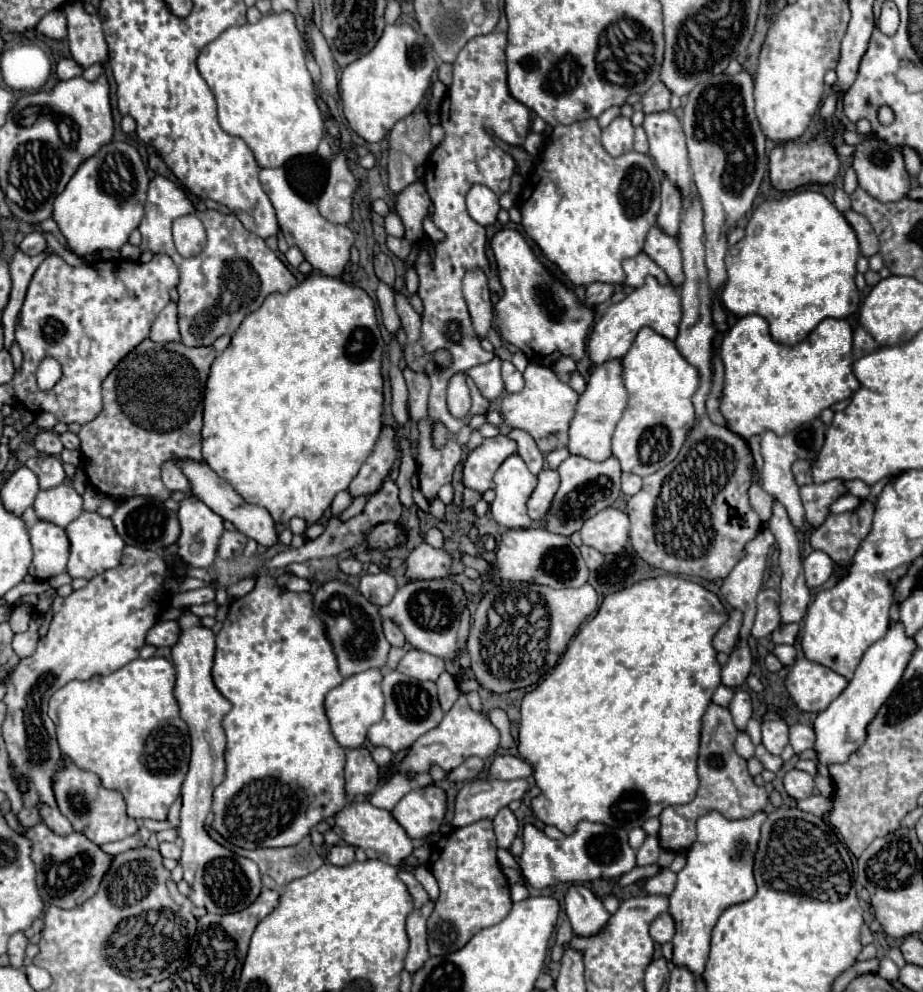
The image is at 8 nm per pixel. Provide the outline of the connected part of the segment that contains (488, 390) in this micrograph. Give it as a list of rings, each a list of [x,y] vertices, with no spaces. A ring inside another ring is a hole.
[[[497,355],[489,363],[469,369],[467,375],[475,381],[475,385],[487,399],[495,399],[501,395],[503,379],[501,379],[501,359]]]

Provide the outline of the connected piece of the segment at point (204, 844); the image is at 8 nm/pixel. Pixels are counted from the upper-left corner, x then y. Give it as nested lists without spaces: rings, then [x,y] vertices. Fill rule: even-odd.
[[[183,613],[179,619],[183,633],[177,645],[171,649],[173,665],[177,669],[175,697],[181,707],[181,719],[189,725],[191,749],[193,749],[191,761],[189,761],[189,773],[181,789],[183,807],[181,807],[179,835],[183,839],[183,855],[179,863],[185,871],[183,879],[191,885],[189,899],[193,901],[193,905],[205,907],[209,913],[225,915],[225,913],[237,913],[247,909],[259,897],[263,885],[261,885],[261,875],[255,861],[235,855],[227,847],[211,839],[209,833],[205,831],[205,817],[211,811],[213,791],[225,779],[223,717],[231,709],[231,703],[213,685],[211,667],[213,667],[213,655],[215,655],[215,635],[199,621],[201,619],[191,613]],[[189,869],[195,869],[193,879],[189,879]]]

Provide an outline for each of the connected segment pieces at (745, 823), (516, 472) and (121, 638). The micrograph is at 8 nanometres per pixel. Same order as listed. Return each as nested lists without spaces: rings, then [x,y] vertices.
[[[711,811],[697,821],[697,841],[687,851],[687,865],[677,873],[677,885],[669,897],[669,913],[677,925],[677,933],[673,937],[673,963],[677,967],[685,967],[693,975],[703,975],[711,929],[719,915],[727,907],[743,903],[755,895],[757,885],[753,879],[753,857],[765,817],[765,813],[755,813],[749,819],[729,821],[717,811]]]
[[[511,455],[495,473],[493,477],[495,481],[495,501],[491,503],[491,515],[493,519],[507,527],[507,529],[529,529],[533,519],[527,515],[527,499],[531,497],[533,489],[535,489],[535,483],[537,483],[537,477],[527,469],[525,461],[519,457],[519,455]]]
[[[125,547],[119,567],[95,575],[83,589],[73,591],[69,597],[55,597],[49,631],[39,639],[37,651],[21,659],[9,675],[7,695],[3,699],[7,705],[3,739],[9,763],[13,765],[13,777],[21,773],[29,783],[29,791],[23,793],[23,811],[17,817],[23,827],[29,829],[41,821],[37,803],[57,805],[51,775],[63,761],[55,739],[55,725],[47,717],[49,697],[73,679],[87,681],[93,675],[109,675],[139,657],[147,631],[157,623],[155,595],[163,589],[165,571],[167,563],[161,555],[139,547]]]

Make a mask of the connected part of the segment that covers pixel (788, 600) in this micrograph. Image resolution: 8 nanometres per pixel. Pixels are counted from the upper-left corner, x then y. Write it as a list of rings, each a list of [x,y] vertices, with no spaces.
[[[775,503],[773,505],[773,517],[769,521],[769,529],[775,535],[775,541],[779,545],[779,569],[783,573],[781,577],[781,623],[799,623],[805,617],[807,605],[811,601],[811,593],[809,587],[805,585],[805,575],[803,575],[803,563],[801,563],[801,553],[799,553],[799,541],[795,535],[795,527],[791,525],[787,511],[783,509],[783,505]]]

